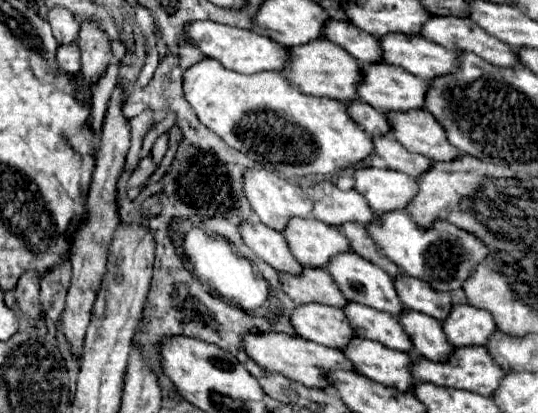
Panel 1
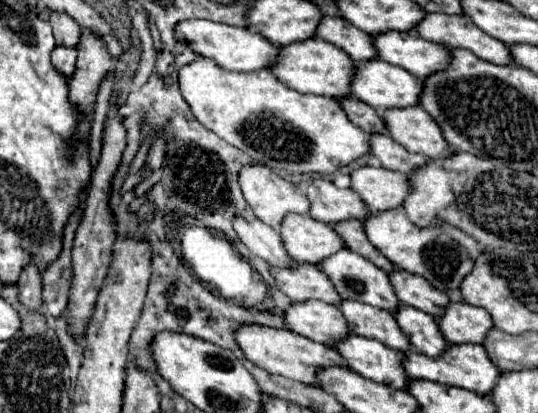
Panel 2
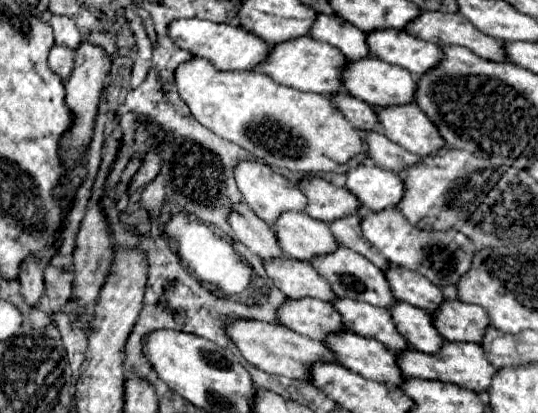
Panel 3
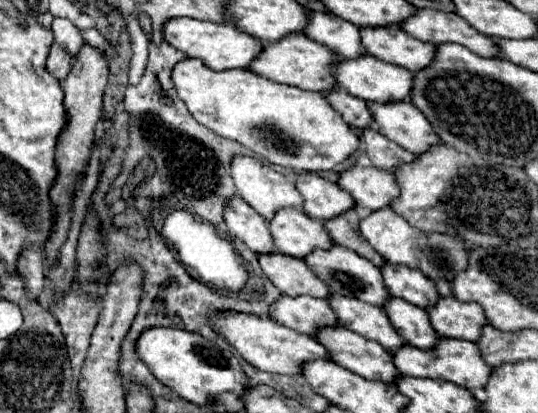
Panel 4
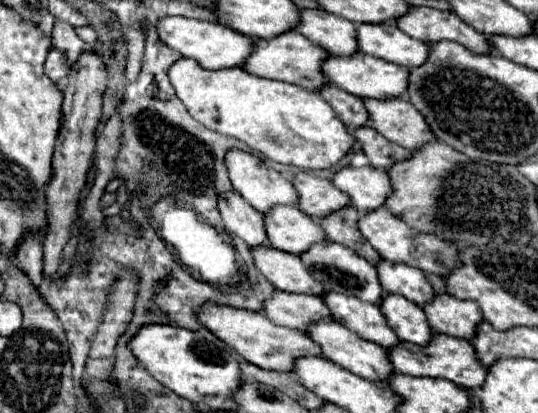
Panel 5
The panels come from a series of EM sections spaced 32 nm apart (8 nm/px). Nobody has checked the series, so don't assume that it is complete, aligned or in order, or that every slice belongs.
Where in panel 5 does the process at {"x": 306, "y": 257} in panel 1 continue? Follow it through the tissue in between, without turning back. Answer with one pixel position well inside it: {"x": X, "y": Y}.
{"x": 289, "y": 231}

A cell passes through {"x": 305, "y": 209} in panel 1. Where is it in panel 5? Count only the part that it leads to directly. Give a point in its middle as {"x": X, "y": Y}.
{"x": 261, "y": 186}

